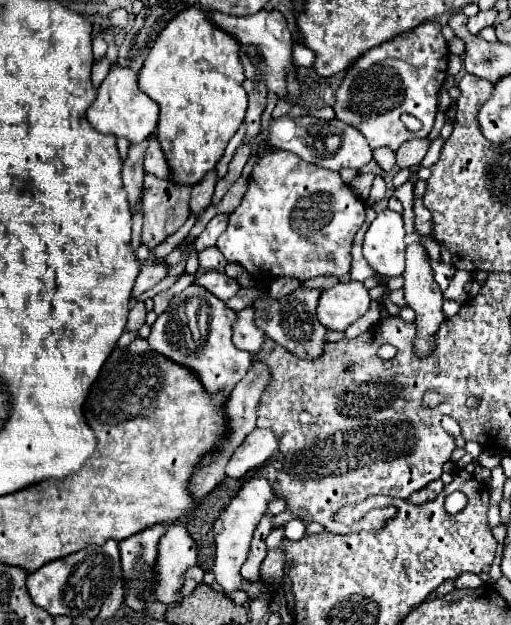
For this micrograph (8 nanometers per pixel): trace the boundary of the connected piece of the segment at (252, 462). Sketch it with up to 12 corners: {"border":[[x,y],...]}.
{"border":[[253,429],[235,449],[225,471],[241,479],[275,451],[269,429]]}

